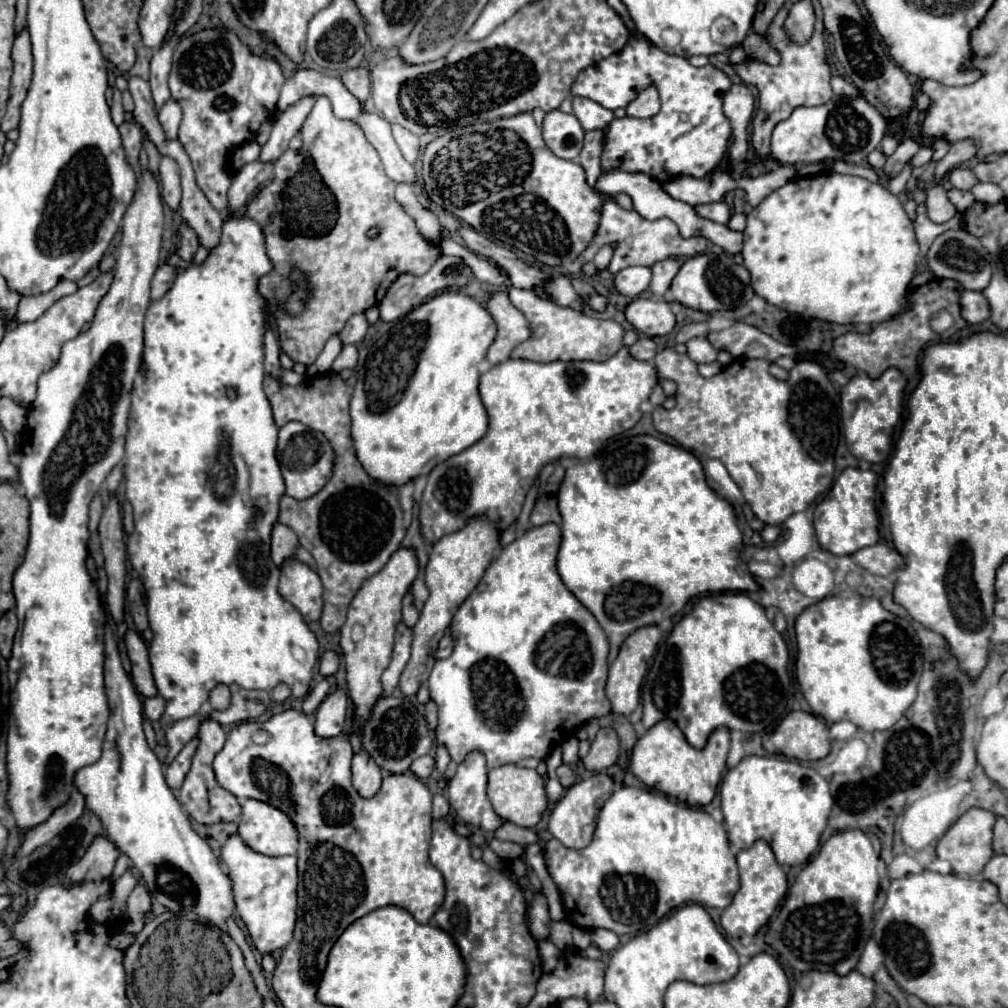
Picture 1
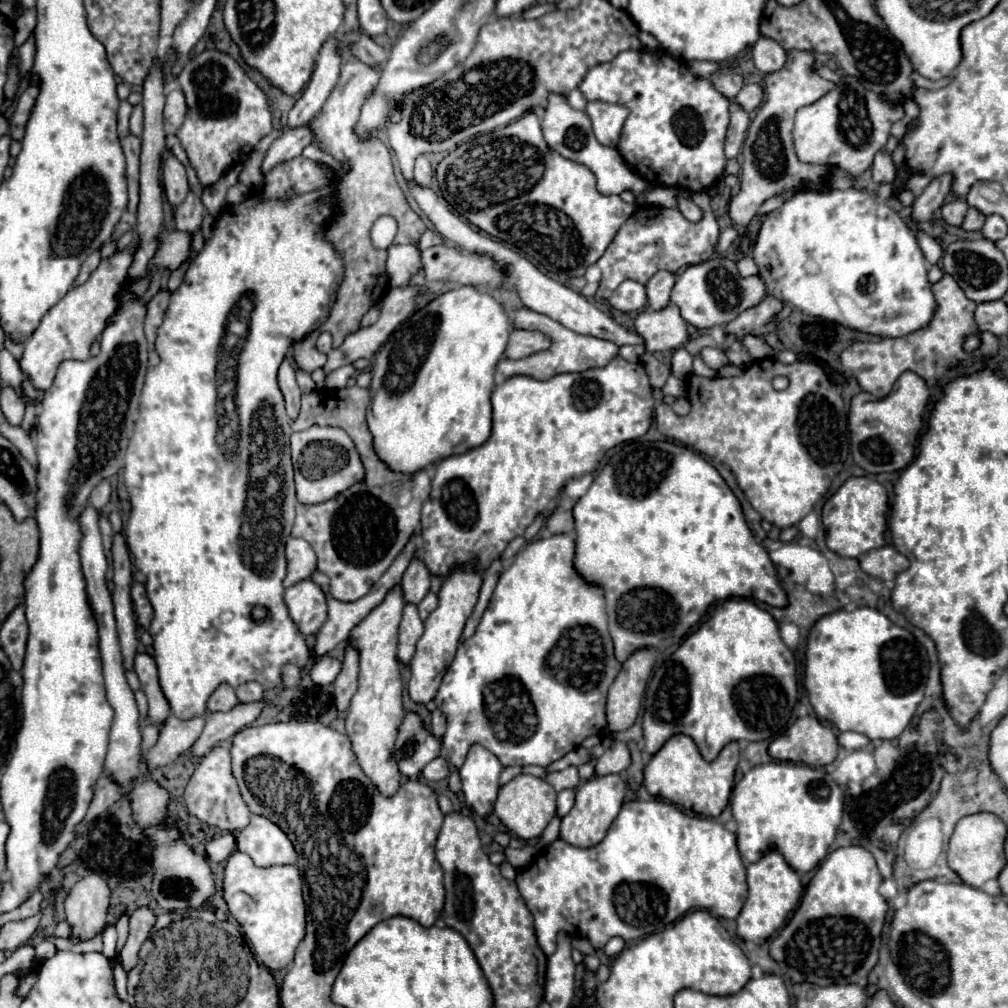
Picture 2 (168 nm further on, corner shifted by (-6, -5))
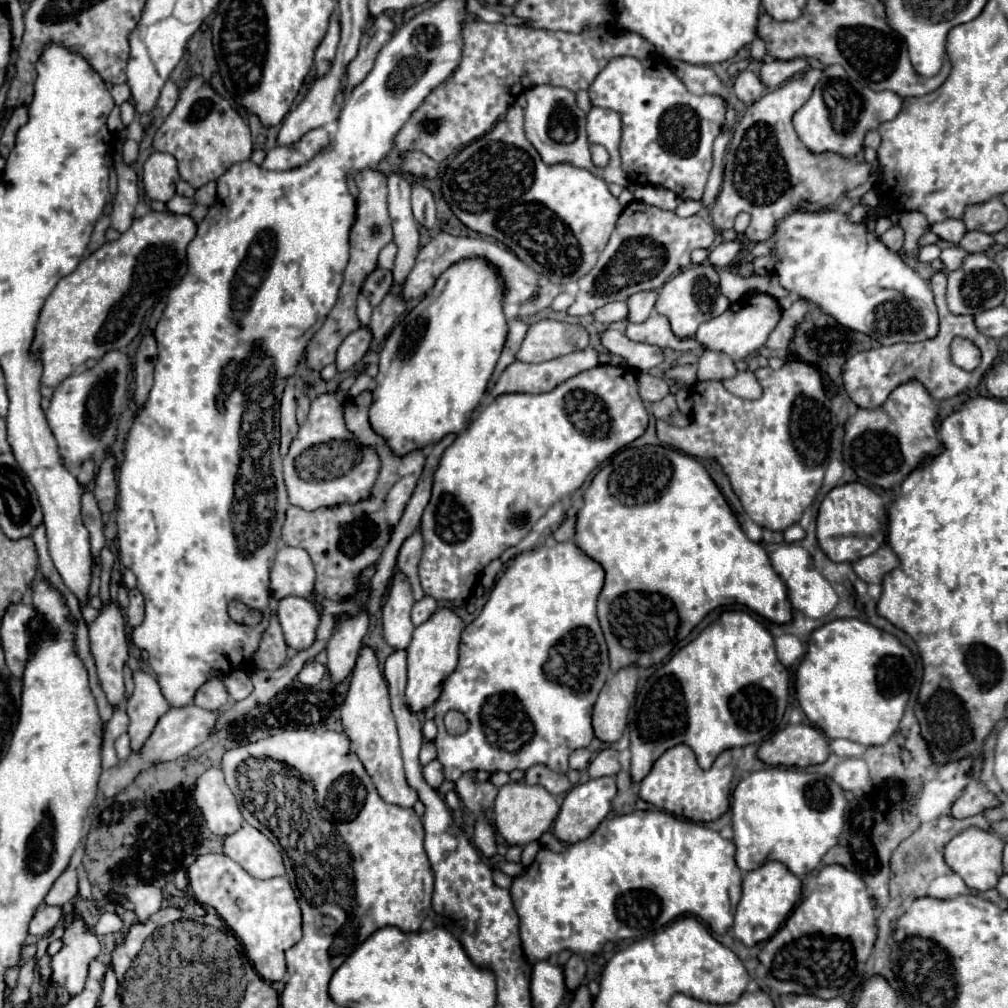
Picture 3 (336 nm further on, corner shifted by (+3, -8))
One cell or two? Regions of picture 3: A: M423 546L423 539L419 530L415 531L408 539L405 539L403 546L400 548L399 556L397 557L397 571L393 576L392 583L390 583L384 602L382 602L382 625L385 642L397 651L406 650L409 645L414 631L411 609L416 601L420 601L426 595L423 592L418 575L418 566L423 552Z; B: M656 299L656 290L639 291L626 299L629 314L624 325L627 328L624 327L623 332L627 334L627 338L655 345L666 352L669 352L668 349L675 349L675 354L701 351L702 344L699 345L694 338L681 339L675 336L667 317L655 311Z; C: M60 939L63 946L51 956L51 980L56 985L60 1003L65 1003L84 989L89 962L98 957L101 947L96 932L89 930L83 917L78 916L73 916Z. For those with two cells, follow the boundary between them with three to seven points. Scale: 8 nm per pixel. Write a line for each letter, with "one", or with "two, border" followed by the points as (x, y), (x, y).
A: two, border (397, 571), (407, 581), (415, 602)
B: two, border (655, 311), (641, 322), (627, 322)
C: one

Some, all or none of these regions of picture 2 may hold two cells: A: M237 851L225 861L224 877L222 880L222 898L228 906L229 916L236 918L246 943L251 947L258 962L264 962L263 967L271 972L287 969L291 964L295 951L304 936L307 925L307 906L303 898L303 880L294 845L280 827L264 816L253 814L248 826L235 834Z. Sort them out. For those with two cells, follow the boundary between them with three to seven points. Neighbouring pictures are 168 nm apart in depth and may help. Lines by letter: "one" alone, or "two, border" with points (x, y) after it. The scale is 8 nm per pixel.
A: two, border (237, 851), (245, 853), (260, 867), (283, 864), (297, 865)

